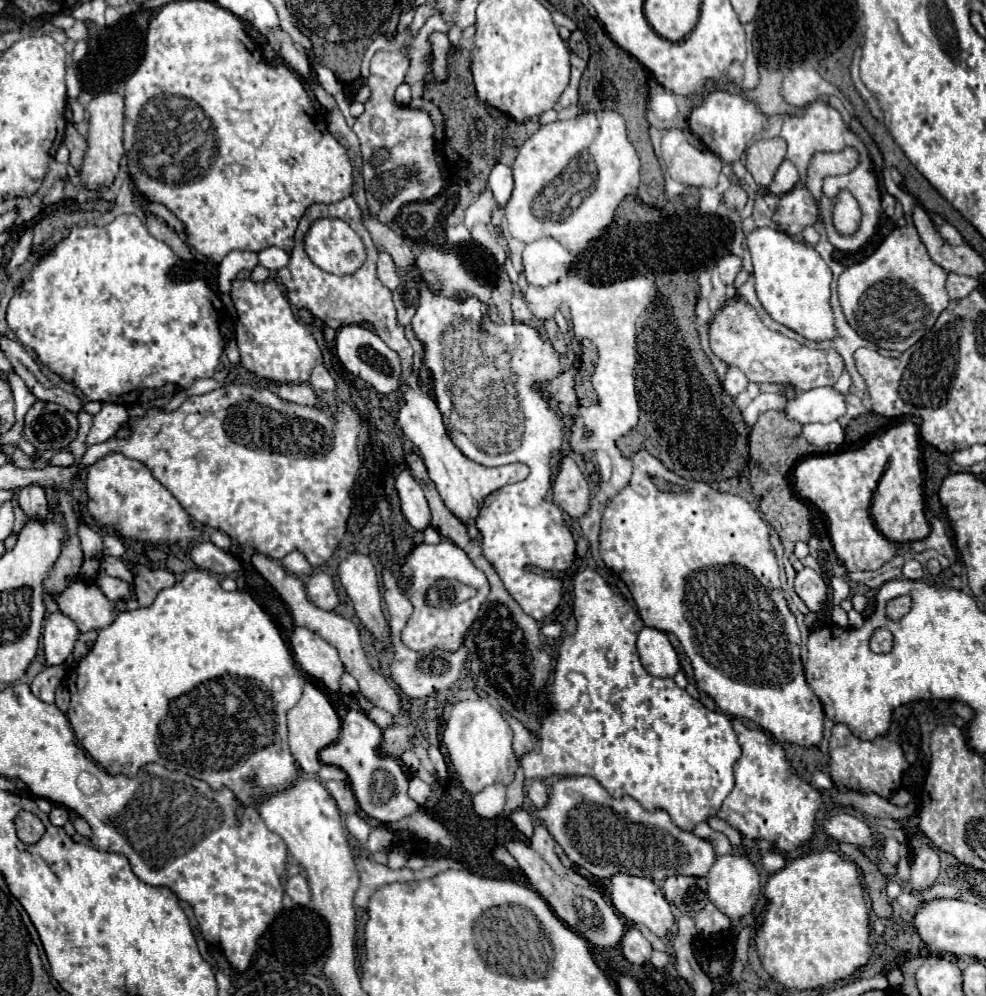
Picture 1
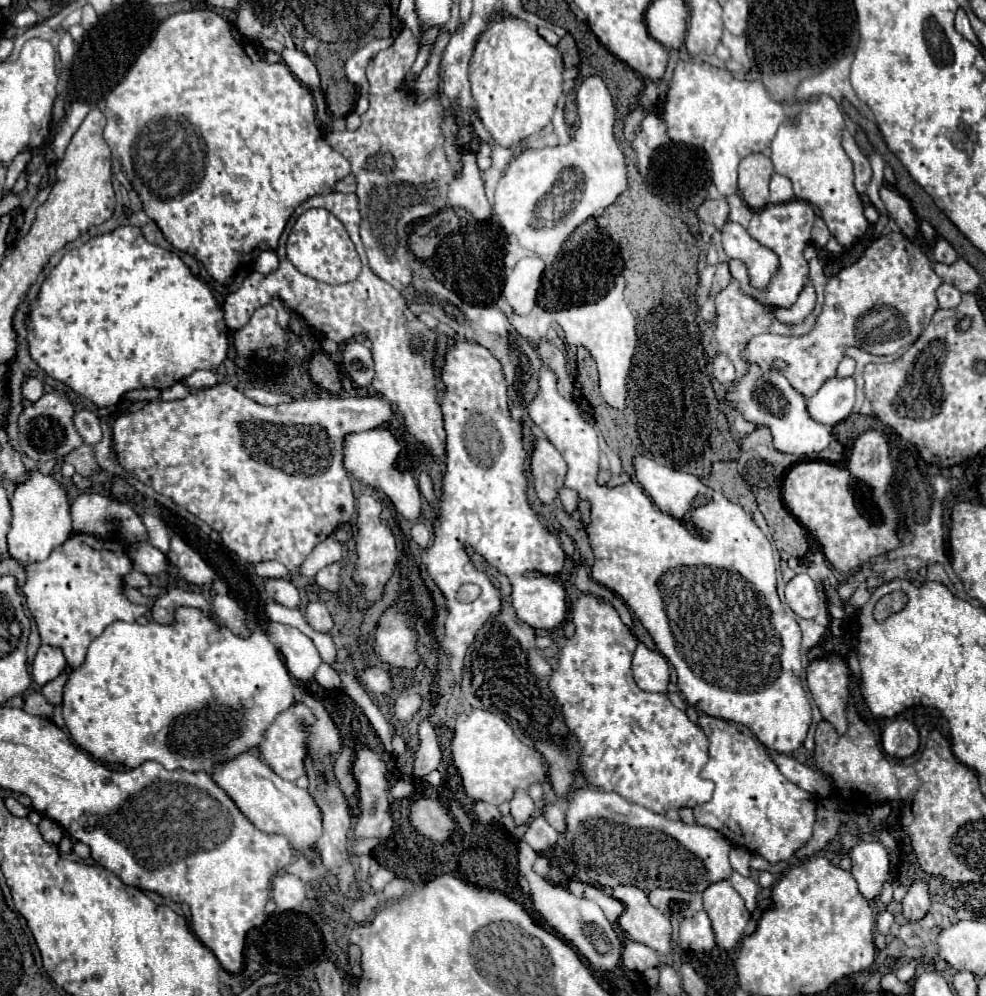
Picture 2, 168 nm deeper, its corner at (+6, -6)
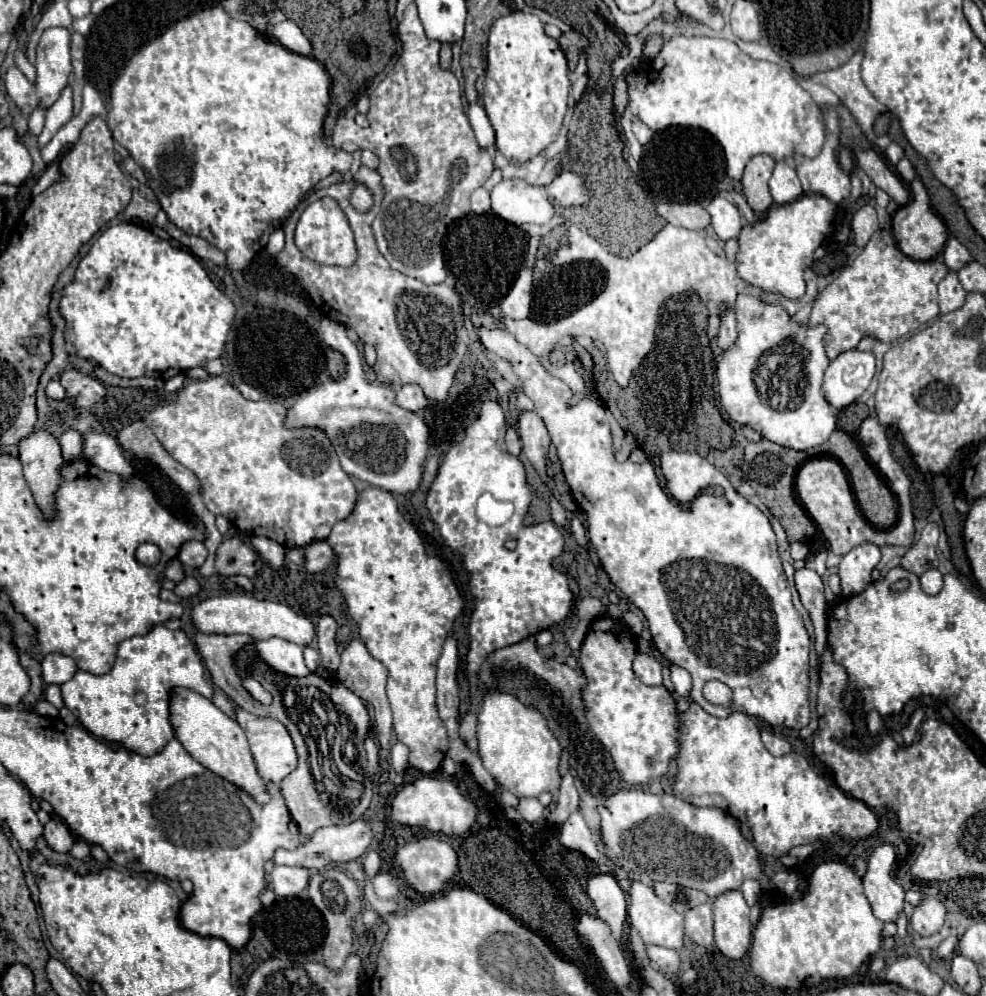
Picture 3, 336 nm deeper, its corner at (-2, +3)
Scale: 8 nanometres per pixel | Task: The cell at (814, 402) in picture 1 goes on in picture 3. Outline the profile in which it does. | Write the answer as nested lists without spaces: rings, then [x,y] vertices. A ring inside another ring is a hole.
[[[846,350],[830,362],[824,374],[824,396],[836,410],[842,410],[870,386],[874,374],[876,358],[872,352]]]

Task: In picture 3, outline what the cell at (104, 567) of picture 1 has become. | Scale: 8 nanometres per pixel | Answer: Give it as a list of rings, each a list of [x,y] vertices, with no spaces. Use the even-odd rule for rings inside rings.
[[[188,576],[188,578],[184,578],[180,584],[176,584],[174,592],[176,592],[178,596],[182,596],[182,598],[190,598],[190,596],[196,596],[196,594],[200,592],[200,586],[198,586],[196,578]]]

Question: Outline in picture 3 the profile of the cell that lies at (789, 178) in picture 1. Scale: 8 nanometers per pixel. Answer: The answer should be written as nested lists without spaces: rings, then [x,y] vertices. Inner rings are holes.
[[[776,162],[768,188],[770,188],[774,204],[788,204],[796,200],[798,196],[802,196],[802,184],[798,180],[798,174],[786,162]]]

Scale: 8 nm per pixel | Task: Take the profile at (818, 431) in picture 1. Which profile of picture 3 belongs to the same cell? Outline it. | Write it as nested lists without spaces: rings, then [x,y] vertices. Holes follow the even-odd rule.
[[[738,294],[734,302],[734,312],[738,320],[738,338],[726,350],[716,356],[716,378],[718,378],[718,394],[720,404],[726,414],[738,422],[740,426],[752,428],[762,434],[762,438],[782,444],[792,450],[812,450],[824,444],[830,434],[836,430],[836,414],[828,404],[822,392],[824,370],[830,364],[826,356],[826,326],[808,326],[794,322],[792,316],[782,308],[782,304],[768,304],[750,294]],[[786,340],[796,342],[808,352],[806,360],[806,390],[800,390],[800,398],[796,400],[796,408],[774,408],[764,398],[760,398],[758,386],[754,382],[754,370],[758,368],[760,358],[772,350],[782,346]]]

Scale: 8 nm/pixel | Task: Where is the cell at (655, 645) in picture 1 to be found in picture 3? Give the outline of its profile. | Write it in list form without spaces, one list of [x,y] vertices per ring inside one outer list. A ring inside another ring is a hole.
[[[638,654],[634,658],[634,674],[646,686],[660,686],[662,684],[662,666],[650,654]]]

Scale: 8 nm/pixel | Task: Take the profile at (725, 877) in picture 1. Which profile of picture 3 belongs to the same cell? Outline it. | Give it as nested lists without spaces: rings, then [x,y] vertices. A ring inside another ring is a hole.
[[[726,892],[718,898],[714,898],[714,942],[716,948],[728,958],[728,960],[740,960],[752,942],[752,922],[748,920],[750,908],[742,898],[742,892]]]

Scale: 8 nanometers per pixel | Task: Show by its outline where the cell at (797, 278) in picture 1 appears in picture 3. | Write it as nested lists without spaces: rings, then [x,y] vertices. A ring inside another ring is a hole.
[[[714,196],[706,204],[706,212],[710,214],[712,228],[720,240],[738,238],[738,234],[742,230],[742,214],[736,204],[732,204],[730,200],[726,200],[722,196]]]

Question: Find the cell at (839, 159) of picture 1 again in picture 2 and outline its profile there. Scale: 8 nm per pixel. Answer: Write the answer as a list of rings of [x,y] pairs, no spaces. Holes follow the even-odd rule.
[[[816,217],[816,219],[814,219],[814,227],[812,227],[812,243],[824,247],[830,237],[832,237],[832,235],[830,235],[826,223],[824,223],[820,217]]]

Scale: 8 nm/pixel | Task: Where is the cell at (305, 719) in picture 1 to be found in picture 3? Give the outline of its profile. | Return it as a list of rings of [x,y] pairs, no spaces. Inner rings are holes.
[[[238,706],[234,708],[234,712],[236,712],[236,722],[246,732],[250,752],[254,756],[256,772],[268,782],[282,782],[282,778],[288,776],[296,768],[296,750],[294,750],[294,744],[292,744],[292,738],[288,734],[286,726],[274,718],[254,716],[254,714],[238,708]]]

